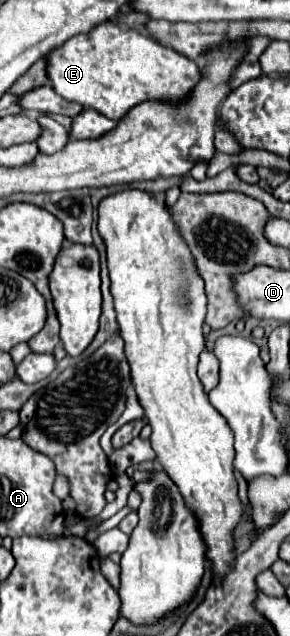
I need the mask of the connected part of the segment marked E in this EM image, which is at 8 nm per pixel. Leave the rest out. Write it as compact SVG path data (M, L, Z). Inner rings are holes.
M111 20L55 48L47 56L47 76L59 96L79 102L83 108L93 108L111 120L121 120L135 104L145 100L183 100L199 82L193 60L137 30L121 30Z

